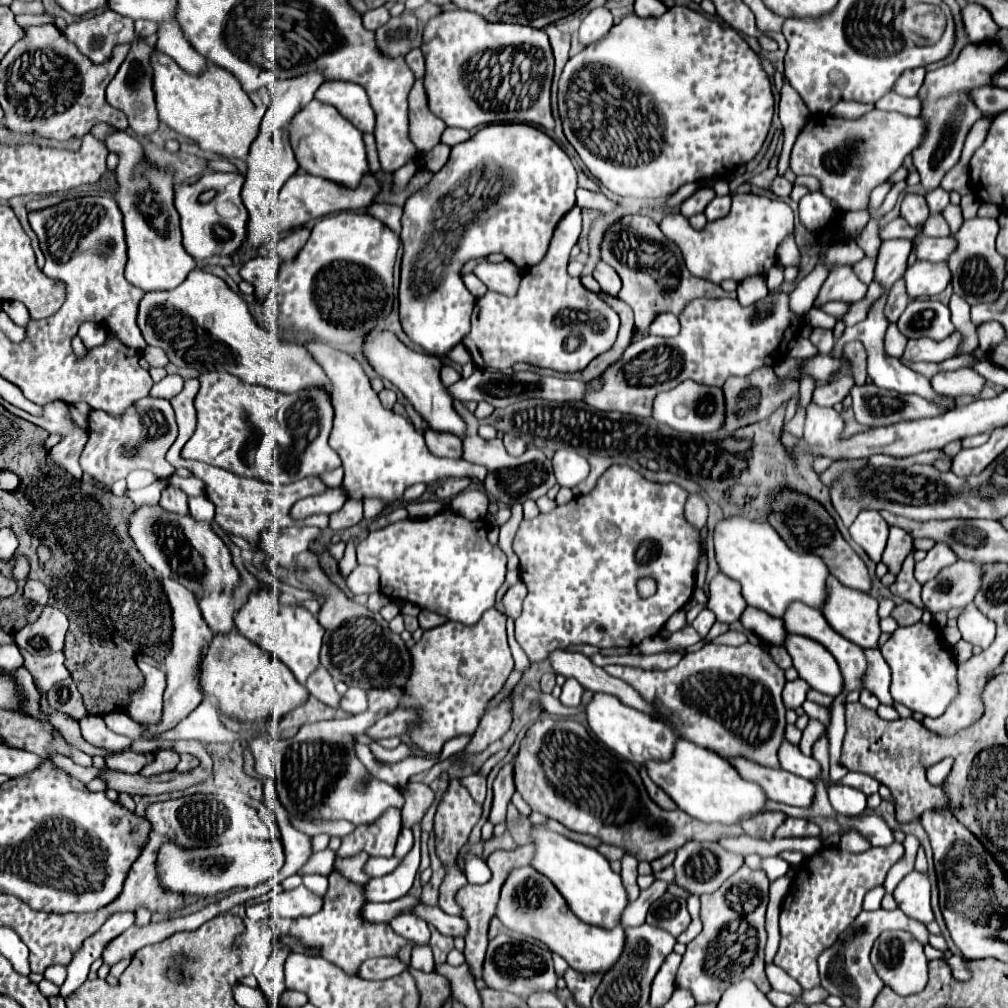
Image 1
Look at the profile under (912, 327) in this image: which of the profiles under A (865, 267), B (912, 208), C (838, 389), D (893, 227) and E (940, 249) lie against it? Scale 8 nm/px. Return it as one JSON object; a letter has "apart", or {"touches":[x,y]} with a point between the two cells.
{"A":"apart","B":"apart","C":"apart","D":"apart","E":"apart"}

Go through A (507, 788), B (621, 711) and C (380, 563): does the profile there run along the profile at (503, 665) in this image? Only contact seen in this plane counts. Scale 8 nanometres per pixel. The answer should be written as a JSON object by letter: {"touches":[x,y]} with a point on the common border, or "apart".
{"A":"apart","B":"apart","C":{"touches":[470,624]}}

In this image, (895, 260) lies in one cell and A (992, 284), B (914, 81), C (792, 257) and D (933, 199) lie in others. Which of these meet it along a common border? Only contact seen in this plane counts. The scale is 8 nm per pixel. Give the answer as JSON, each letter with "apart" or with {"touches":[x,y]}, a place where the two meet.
{"A":"apart","B":"apart","C":"apart","D":"apart"}

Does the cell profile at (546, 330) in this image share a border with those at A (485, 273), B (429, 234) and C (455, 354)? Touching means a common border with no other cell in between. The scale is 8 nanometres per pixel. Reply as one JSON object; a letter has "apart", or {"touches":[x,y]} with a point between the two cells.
{"A":{"touches":[507,295]},"B":{"touches":[552,236]},"C":{"touches":[467,350]}}

